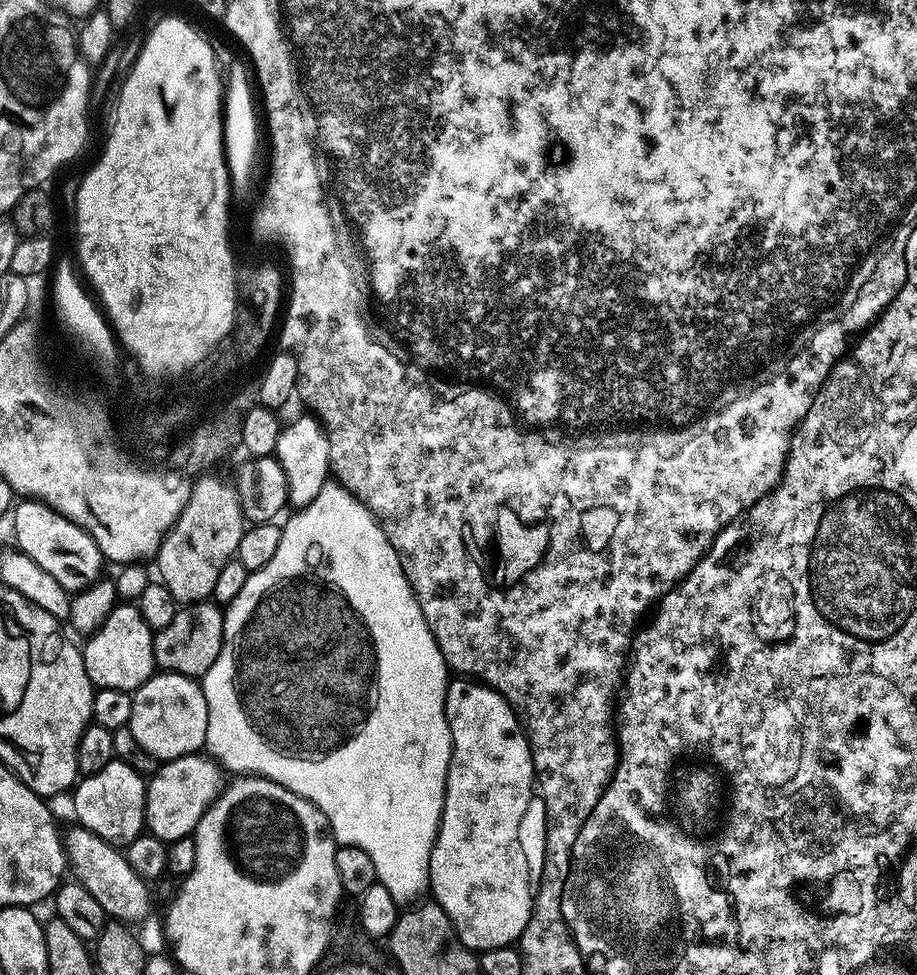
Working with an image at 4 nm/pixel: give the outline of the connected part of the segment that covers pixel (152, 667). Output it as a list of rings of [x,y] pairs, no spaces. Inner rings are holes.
[[[120,602],[102,622],[96,632],[82,644],[86,674],[97,689],[113,688],[123,692],[135,692],[157,671],[152,637],[154,633],[142,618],[139,607],[132,602]]]

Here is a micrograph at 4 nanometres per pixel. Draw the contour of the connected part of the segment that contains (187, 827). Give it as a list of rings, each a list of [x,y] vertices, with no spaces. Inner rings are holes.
[[[208,754],[179,756],[177,760],[161,763],[147,781],[144,811],[147,831],[165,842],[192,836],[204,812],[221,796],[226,784],[223,775],[221,765]]]

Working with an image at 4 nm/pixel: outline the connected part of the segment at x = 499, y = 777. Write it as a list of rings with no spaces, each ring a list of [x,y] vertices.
[[[456,678],[449,683],[448,693],[444,699],[444,713],[448,719],[448,729],[452,735],[452,761],[448,767],[446,790],[444,791],[444,809],[440,815],[440,829],[436,831],[436,841],[430,854],[428,867],[428,882],[431,895],[436,903],[446,910],[458,938],[467,948],[479,954],[491,948],[506,948],[515,945],[526,930],[526,922],[530,922],[530,914],[534,907],[534,894],[530,890],[525,855],[522,854],[521,843],[518,842],[518,826],[521,825],[522,816],[526,806],[530,805],[534,797],[534,769],[532,767],[532,751],[528,748],[528,737],[514,710],[494,689],[487,684],[477,682],[472,678]]]

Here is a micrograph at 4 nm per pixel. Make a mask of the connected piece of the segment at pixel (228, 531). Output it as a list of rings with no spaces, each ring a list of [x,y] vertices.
[[[197,475],[191,481],[192,493],[180,517],[164,535],[154,563],[160,567],[159,583],[165,584],[181,605],[209,599],[222,568],[234,559],[246,527],[240,494],[235,483],[227,484],[220,476]]]

